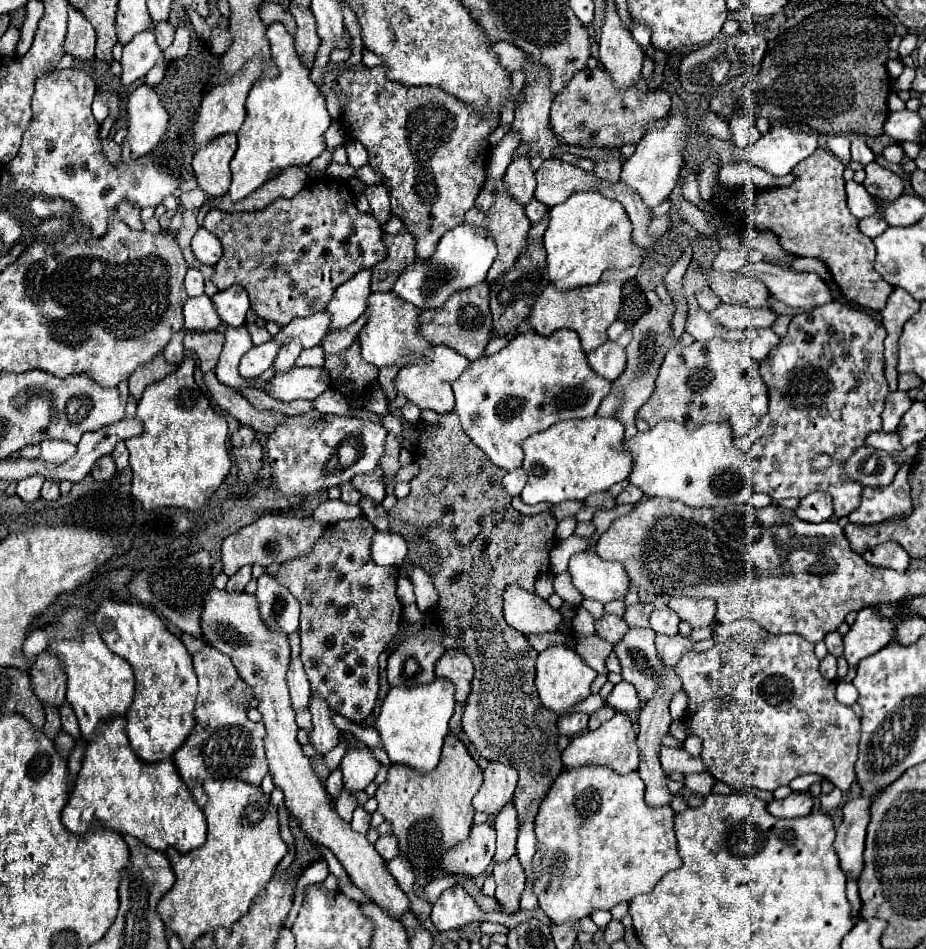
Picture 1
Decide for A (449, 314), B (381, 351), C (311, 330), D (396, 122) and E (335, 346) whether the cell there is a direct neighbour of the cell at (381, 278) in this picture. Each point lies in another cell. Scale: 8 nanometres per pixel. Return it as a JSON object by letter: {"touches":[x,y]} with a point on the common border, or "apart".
{"A":"apart","B":{"touches":[381,291]},"C":"apart","D":{"touches":[414,243]},"E":"apart"}

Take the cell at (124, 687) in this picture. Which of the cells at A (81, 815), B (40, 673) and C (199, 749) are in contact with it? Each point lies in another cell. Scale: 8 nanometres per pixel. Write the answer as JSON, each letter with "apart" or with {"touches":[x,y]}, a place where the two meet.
{"A":{"touches":[102,722]},"B":{"touches":[63,670]},"C":"apart"}

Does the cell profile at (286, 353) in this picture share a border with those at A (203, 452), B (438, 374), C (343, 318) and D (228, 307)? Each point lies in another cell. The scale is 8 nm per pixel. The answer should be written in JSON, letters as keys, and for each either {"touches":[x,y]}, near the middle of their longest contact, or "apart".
{"A":"apart","B":"apart","C":"apart","D":"apart"}

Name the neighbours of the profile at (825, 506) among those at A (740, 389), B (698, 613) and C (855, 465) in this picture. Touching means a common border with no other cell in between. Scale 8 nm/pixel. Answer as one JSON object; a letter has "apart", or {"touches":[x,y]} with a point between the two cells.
{"A":"apart","B":"apart","C":"apart"}

